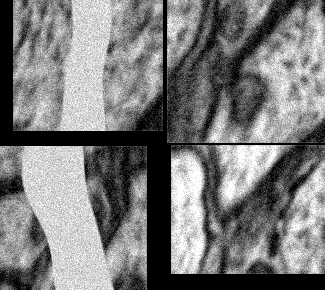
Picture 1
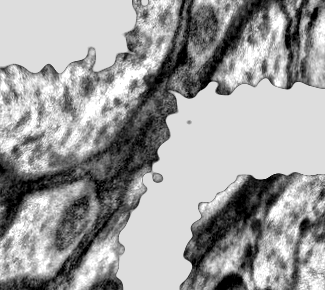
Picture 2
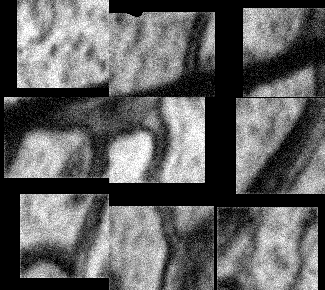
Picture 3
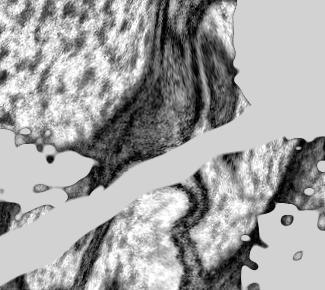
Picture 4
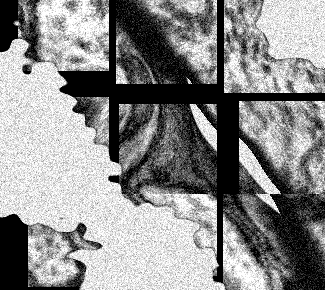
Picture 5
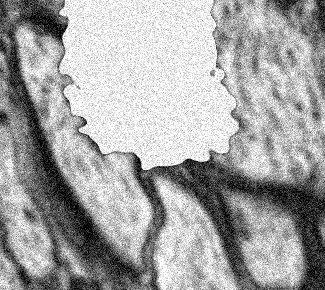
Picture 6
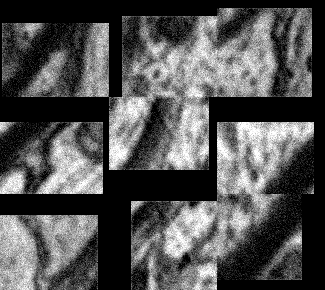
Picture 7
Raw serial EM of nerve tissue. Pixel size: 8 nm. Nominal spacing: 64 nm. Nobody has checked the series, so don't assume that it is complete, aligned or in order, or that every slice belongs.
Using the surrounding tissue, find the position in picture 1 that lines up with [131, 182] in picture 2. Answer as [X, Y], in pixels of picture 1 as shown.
[132, 184]

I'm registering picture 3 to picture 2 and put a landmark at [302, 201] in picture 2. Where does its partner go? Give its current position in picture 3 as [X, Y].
[321, 185]

